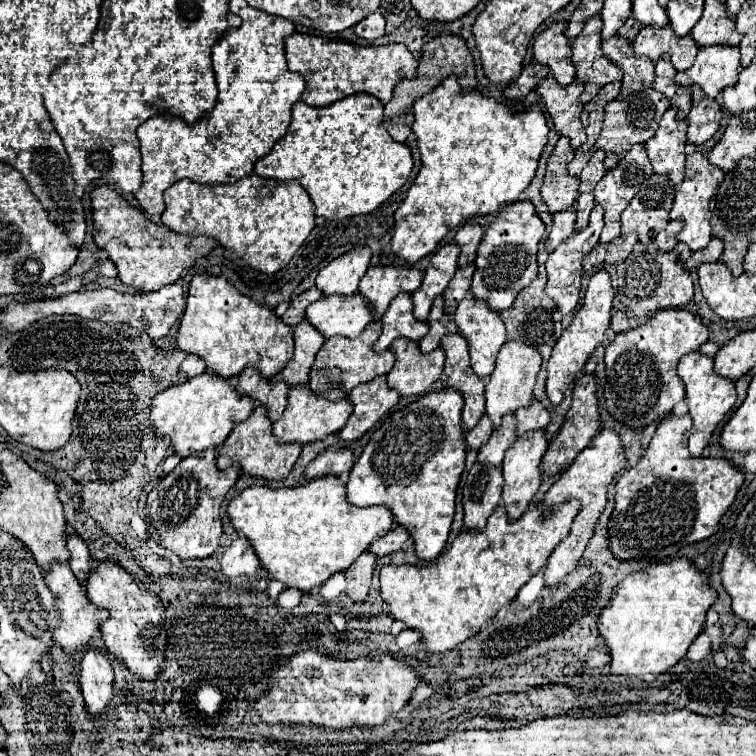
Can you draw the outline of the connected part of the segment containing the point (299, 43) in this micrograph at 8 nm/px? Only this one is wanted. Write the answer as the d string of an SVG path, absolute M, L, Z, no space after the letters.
M292 33L284 39L284 51L290 71L300 73L308 81L308 87L302 93L302 101L310 107L326 107L354 93L368 93L382 103L388 103L394 85L402 79L412 79L418 67L418 61L402 43L382 47L358 47L346 41Z

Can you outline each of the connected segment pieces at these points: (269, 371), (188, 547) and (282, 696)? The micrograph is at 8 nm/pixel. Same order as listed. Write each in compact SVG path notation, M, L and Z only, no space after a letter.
M198 273L190 281L176 343L182 351L202 357L208 371L224 379L240 375L246 365L258 367L260 373L270 379L284 369L294 351L290 325L276 317L270 307L242 295L226 277L210 273Z
M206 449L202 455L192 453L184 457L178 463L178 467L172 473L168 473L148 495L152 497L152 503L148 503L144 509L148 533L162 547L174 551L180 559L206 559L220 545L222 535L220 505L226 493L236 483L240 475L240 465L232 465L220 471L216 467L216 457L218 457L216 449Z
M304 651L280 663L280 669L272 675L270 691L256 701L256 711L268 723L304 723L330 729L348 729L354 725L378 727L410 701L420 681L420 675L410 665L392 655L368 655L354 661L336 661L316 651Z

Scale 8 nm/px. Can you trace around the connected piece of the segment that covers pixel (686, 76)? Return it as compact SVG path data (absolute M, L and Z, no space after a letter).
M730 45L700 47L690 69L676 73L676 83L682 87L700 85L706 97L716 97L722 89L736 85L740 69L740 49Z

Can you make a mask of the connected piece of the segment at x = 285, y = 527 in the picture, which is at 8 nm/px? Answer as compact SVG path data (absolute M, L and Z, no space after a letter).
M334 475L318 477L308 483L298 483L294 487L266 487L266 485L252 485L240 491L228 505L228 515L232 525L238 533L250 539L262 567L286 587L296 587L300 591L316 591L330 579L334 573L348 569L354 559L368 549L374 539L384 537L392 525L394 517L384 507L354 507L346 499L346 481Z

